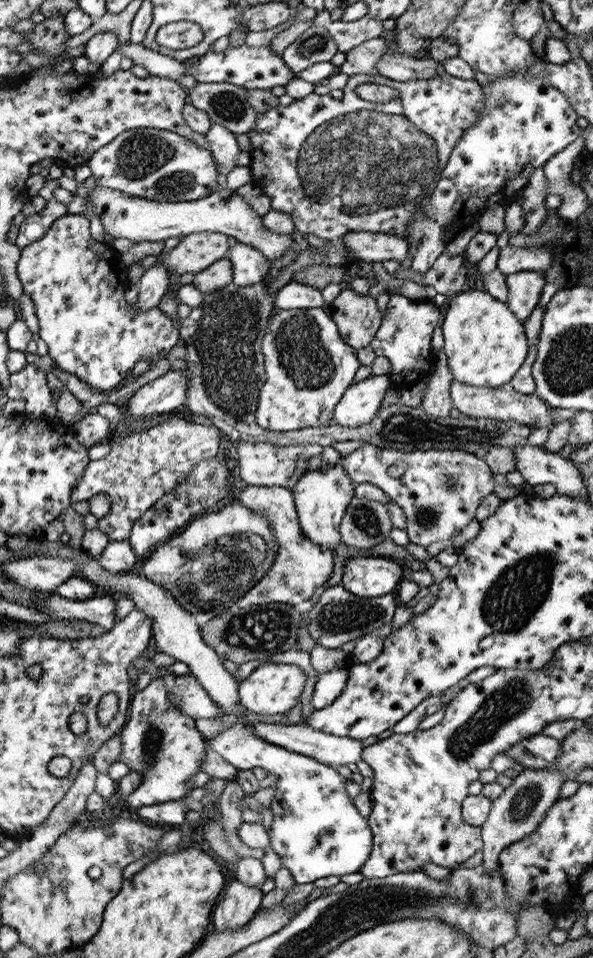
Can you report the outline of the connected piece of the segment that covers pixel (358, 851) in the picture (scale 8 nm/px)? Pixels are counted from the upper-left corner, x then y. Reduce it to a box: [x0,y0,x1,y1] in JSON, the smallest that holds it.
[207,723,372,884]

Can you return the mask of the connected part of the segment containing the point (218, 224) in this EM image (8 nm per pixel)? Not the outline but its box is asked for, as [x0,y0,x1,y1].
[87,184,291,260]

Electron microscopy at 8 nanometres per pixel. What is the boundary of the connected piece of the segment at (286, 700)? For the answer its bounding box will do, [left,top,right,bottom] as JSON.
[238,663,305,714]

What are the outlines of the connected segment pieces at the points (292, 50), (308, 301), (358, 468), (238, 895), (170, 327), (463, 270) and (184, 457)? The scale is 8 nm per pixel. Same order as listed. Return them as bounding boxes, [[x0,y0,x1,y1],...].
[[281,27,338,76],[273,281,325,310],[339,443,494,547],[210,878,263,932],[16,214,180,392],[421,253,467,297],[70,414,223,541]]

